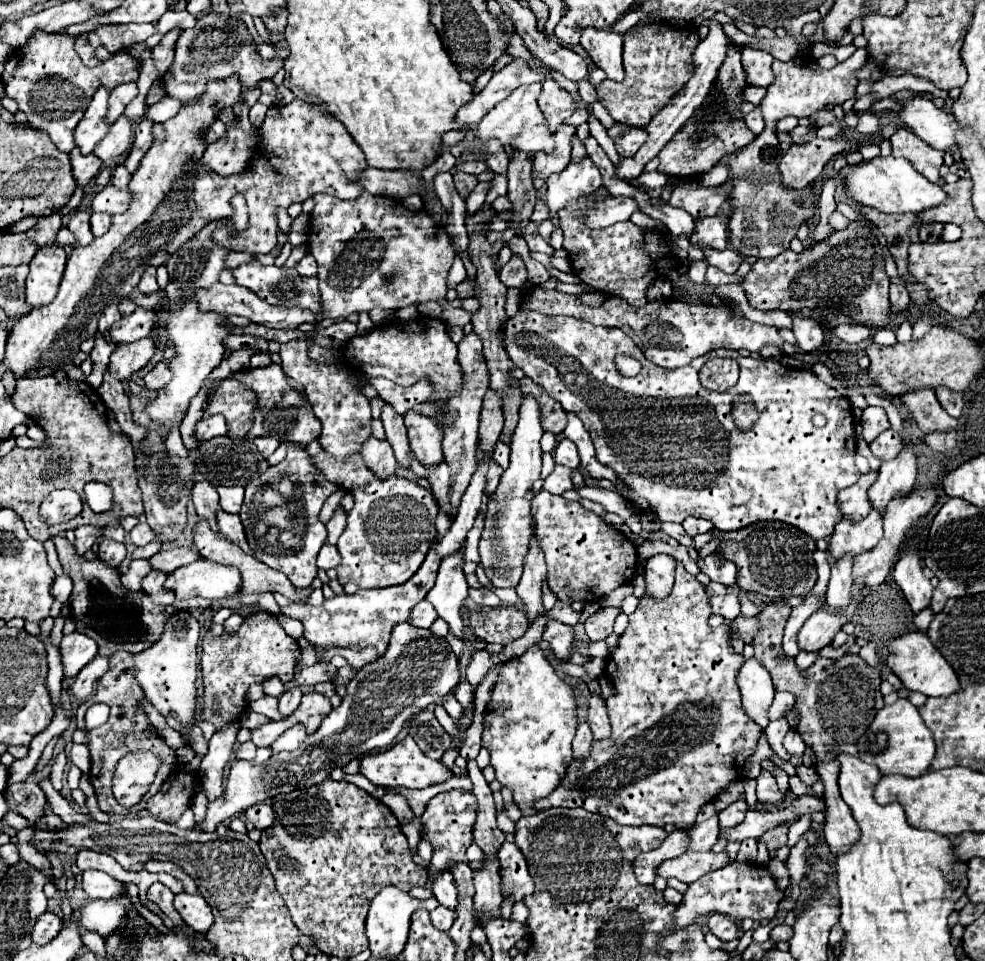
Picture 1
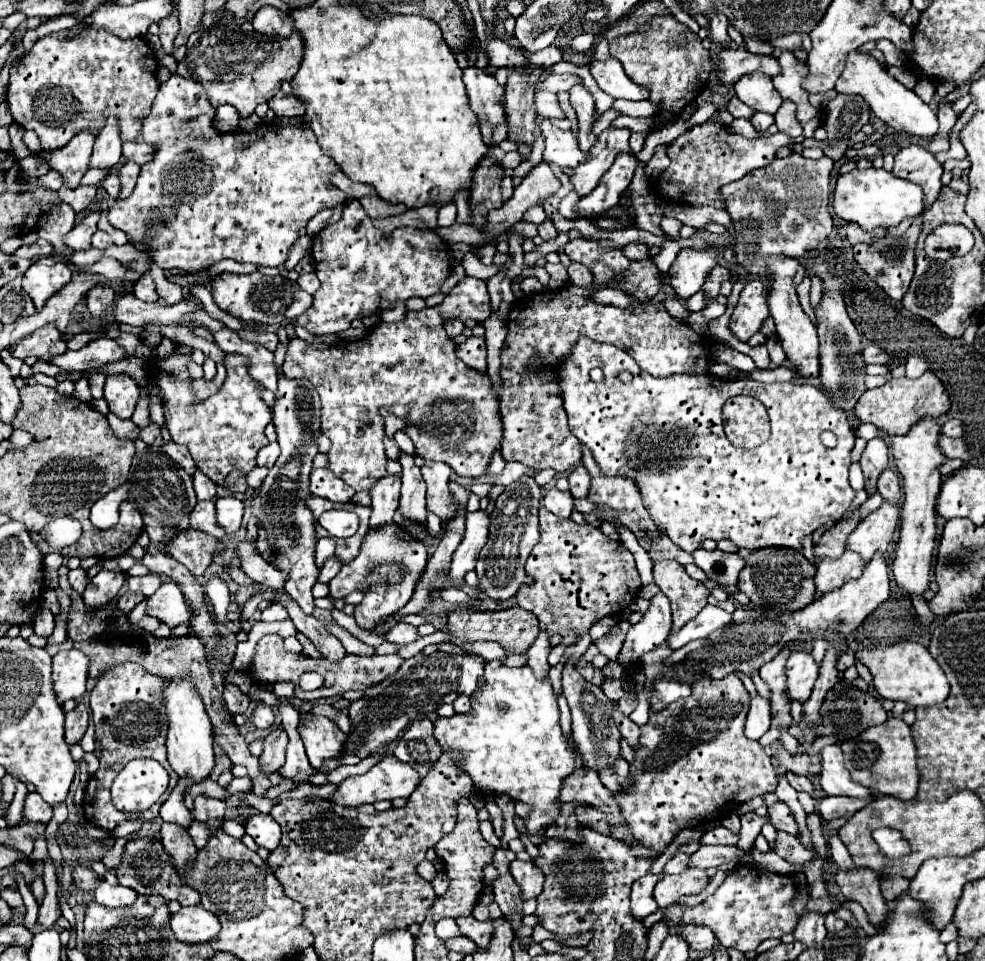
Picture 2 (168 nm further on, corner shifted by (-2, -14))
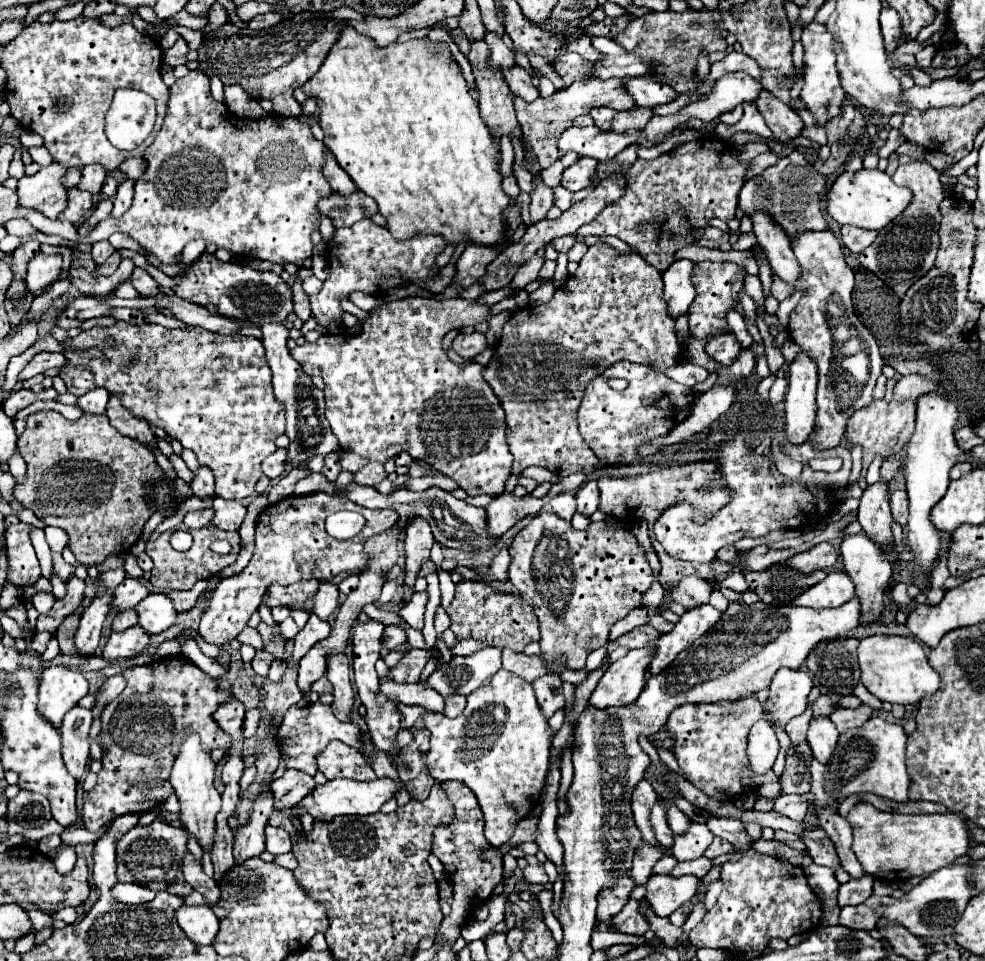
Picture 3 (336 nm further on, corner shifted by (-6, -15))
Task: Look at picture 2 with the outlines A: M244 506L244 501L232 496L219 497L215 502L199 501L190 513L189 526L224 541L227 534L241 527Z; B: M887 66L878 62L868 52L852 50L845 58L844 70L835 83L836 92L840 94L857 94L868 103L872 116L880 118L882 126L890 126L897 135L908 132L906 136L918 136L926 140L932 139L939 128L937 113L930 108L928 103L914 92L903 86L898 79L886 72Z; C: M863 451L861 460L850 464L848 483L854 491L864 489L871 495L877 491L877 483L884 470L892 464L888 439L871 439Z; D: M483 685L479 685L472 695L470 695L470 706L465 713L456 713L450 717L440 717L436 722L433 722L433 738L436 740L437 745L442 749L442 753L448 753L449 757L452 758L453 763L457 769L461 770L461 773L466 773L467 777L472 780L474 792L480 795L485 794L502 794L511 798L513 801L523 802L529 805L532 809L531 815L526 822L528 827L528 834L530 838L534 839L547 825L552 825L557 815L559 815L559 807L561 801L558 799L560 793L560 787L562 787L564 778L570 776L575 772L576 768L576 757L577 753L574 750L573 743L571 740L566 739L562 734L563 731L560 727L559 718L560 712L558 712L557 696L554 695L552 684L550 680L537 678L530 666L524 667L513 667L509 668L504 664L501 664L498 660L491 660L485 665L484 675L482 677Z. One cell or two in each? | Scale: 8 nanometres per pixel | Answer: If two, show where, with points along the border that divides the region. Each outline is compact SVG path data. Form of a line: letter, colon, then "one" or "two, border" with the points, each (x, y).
A: two, border (215, 502), (215, 521), (225, 535)
B: one
C: two, border (859, 462), (865, 483), (863, 485), (864, 488)
D: one

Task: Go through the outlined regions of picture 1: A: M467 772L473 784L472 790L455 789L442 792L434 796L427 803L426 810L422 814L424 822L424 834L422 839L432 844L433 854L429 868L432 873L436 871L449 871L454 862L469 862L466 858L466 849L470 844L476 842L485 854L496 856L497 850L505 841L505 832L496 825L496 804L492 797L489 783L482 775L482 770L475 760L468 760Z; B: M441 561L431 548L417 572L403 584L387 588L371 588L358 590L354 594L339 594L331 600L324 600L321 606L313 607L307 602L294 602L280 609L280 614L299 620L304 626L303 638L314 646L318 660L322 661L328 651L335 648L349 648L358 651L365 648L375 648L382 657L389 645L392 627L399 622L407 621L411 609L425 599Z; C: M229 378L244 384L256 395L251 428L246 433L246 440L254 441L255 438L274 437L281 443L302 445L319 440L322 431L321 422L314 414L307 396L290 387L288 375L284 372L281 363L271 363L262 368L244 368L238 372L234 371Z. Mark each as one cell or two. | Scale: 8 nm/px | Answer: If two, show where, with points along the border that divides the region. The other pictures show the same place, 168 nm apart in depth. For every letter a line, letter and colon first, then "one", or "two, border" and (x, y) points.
A: two, border (471, 791), (470, 793), (474, 798), (473, 839)
B: one
C: one

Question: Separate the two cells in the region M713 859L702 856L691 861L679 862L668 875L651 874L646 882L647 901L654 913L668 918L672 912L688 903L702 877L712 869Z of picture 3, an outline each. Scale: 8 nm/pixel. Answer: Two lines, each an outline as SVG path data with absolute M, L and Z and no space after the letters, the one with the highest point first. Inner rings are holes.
M702 856L698 859L693 859L691 861L679 862L679 865L670 872L673 877L681 877L681 875L694 875L697 879L701 880L702 877L706 877L710 869L712 869L713 859L709 857Z
M651 874L646 882L645 898L656 915L668 918L672 912L694 897L699 881L694 875L673 877L670 874Z

